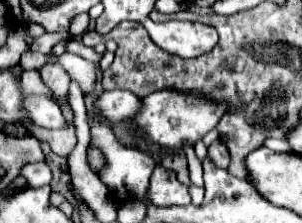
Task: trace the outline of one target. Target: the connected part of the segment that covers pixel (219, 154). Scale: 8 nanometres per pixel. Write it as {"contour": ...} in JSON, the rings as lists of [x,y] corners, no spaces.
{"contour":[[[215,140],[215,142],[209,146],[209,158],[211,158],[219,168],[227,168],[229,162],[231,162],[229,150],[227,150],[227,146],[225,146],[221,140]]]}

